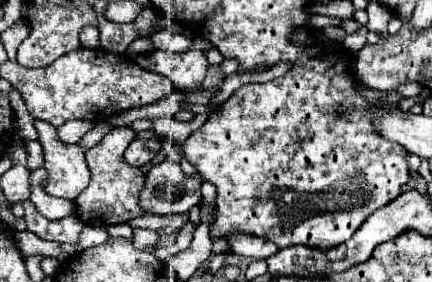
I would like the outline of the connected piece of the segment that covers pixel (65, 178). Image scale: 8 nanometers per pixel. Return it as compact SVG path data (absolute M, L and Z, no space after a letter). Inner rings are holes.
M35 120L35 128L39 134L37 140L43 146L45 168L49 172L47 192L51 192L51 196L75 200L75 196L79 196L89 184L89 168L83 148L79 144L61 142L57 128L47 122Z

